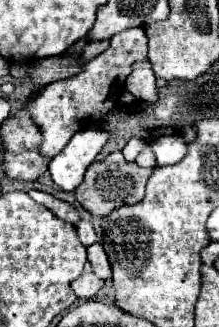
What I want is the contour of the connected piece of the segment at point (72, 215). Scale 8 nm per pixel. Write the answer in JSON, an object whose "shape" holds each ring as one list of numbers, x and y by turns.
{"shape":[[34,189,28,191,28,195,30,195,36,203,46,205,52,213,56,213,58,217,62,217,64,221,68,221,68,223,72,223,72,225,76,225,76,223,80,221,78,211,76,211,70,203,66,203,66,201,62,201,62,199,56,199,56,197,52,197,52,195,44,193,44,191,34,191]]}

